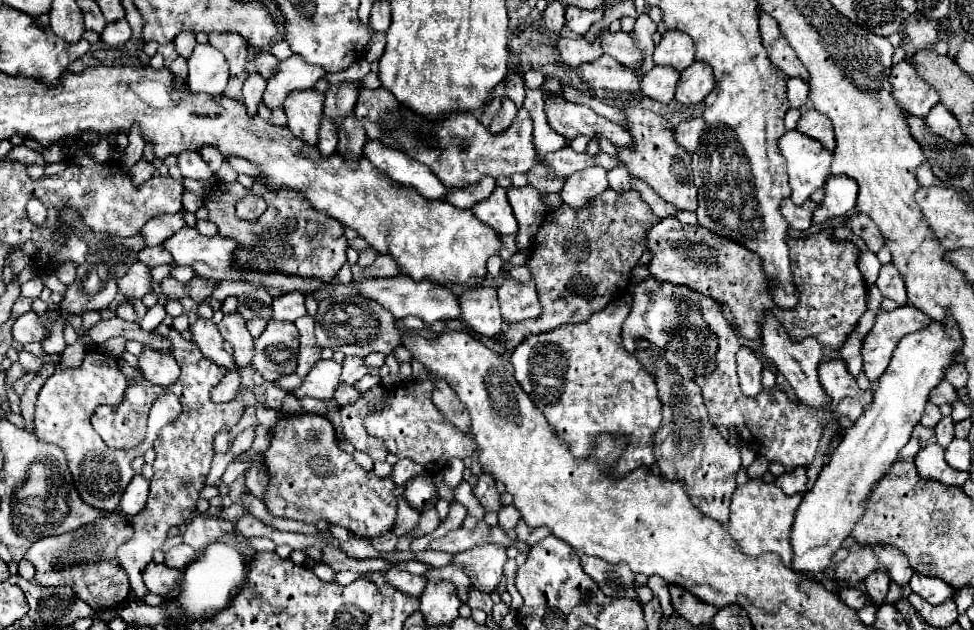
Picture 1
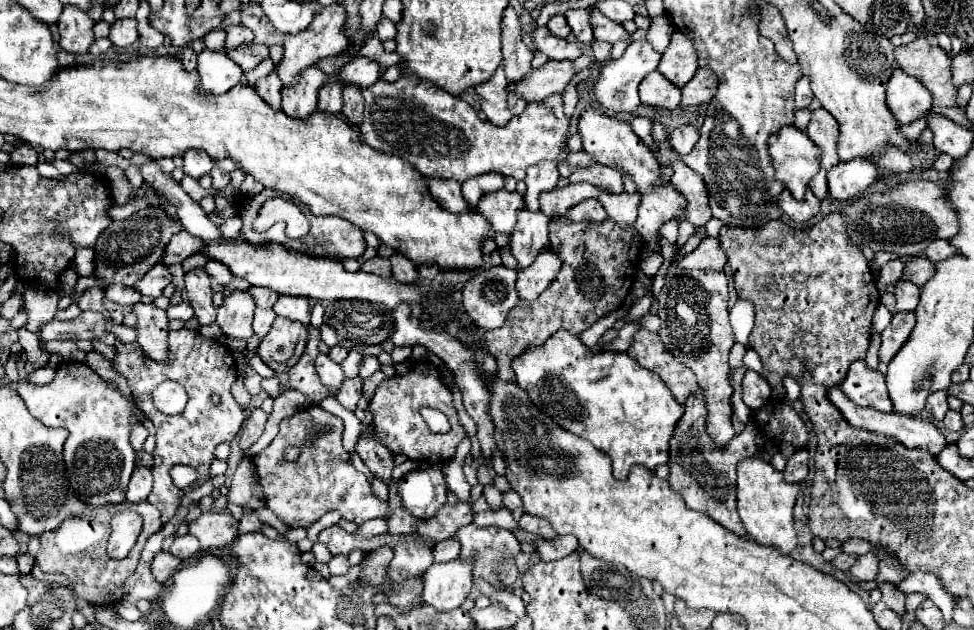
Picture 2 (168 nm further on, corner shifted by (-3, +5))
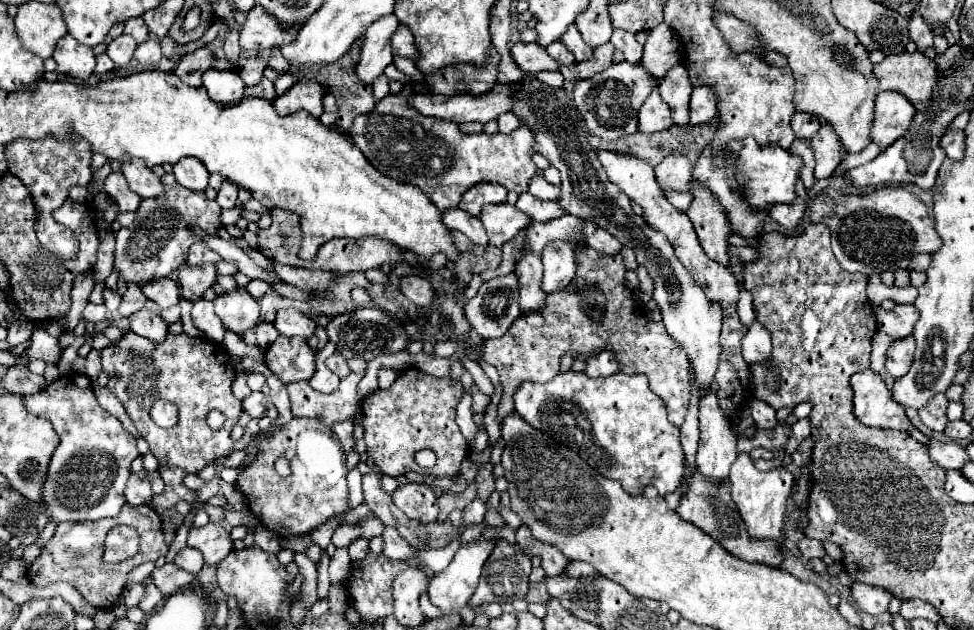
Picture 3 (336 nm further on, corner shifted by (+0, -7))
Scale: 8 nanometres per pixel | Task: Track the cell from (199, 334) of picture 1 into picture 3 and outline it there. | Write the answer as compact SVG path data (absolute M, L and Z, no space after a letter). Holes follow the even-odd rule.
M203 264L203 266L183 266L179 268L179 284L181 284L181 296L187 302L197 302L205 290L209 290L215 282L215 264Z

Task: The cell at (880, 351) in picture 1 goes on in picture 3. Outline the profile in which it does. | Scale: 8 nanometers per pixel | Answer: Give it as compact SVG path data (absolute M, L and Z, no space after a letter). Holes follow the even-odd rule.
M905 336L903 340L893 340L893 344L887 350L887 364L885 364L885 368L893 378L899 378L909 370L913 362L913 352L915 352L913 336Z

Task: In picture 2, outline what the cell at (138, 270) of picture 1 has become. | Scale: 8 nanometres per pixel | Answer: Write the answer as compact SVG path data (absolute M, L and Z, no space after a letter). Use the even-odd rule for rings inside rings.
M156 264L150 272L146 272L146 276L142 280L138 280L138 284L134 284L134 288L144 294L144 296L152 296L158 298L162 296L164 288L172 282L172 274L168 270L168 266L164 264Z

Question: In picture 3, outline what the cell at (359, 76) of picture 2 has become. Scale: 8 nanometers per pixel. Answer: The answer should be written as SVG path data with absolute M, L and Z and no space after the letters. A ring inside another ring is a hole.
M391 14L391 16L381 16L379 20L375 20L375 24L367 28L365 44L361 48L361 58L359 64L355 66L355 74L365 84L371 84L377 76L383 74L387 64L391 64L393 52L389 48L389 38L397 26L399 20Z

